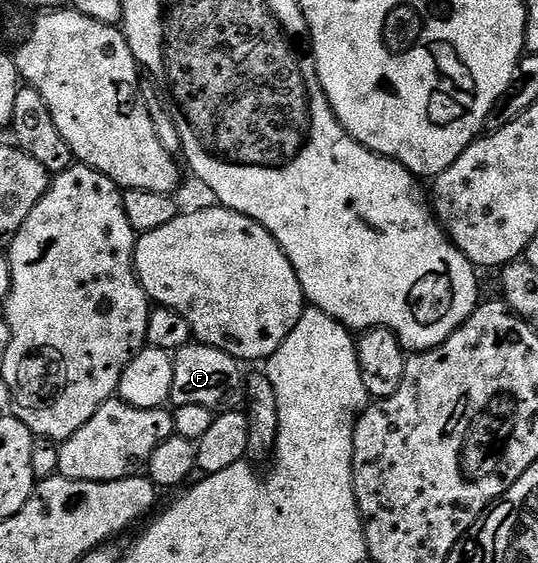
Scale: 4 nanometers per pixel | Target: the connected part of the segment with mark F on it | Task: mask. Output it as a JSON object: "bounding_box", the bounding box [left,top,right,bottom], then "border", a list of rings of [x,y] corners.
{"bounding_box":[171,343,245,411],"border":[[[190,343],[177,350],[173,358],[175,383],[171,387],[174,406],[194,405],[214,411],[233,411],[245,401],[245,382],[237,358],[210,345]]]}

